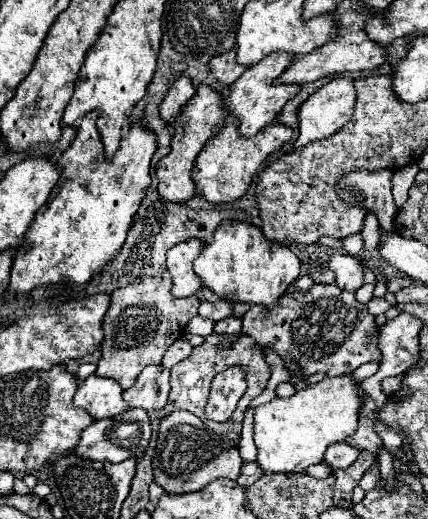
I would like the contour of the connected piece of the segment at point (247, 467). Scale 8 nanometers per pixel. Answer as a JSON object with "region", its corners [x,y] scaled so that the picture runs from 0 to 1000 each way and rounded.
{"region":[[[568,894],[568,902],[563,902],[563,917],[558,917],[554,933],[568,936],[568,940],[572,940],[572,936],[586,936],[586,933],[600,929],[614,913],[619,913],[619,909],[605,906],[600,894]]]}

